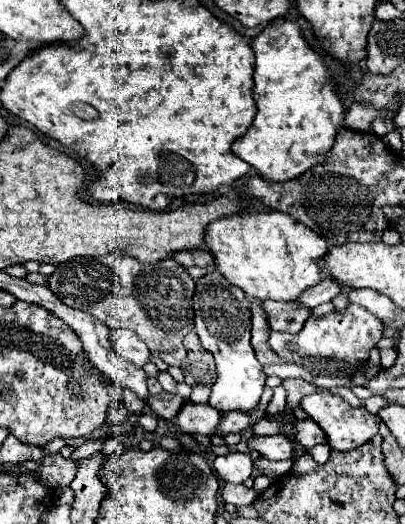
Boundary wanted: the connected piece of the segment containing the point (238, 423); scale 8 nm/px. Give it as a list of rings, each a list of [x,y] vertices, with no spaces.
[[[266,387],[266,393],[264,397],[260,399],[260,405],[252,411],[236,411],[236,413],[224,413],[224,425],[220,425],[218,431],[222,433],[230,433],[230,431],[244,431],[248,427],[254,427],[262,417],[264,417],[264,409],[266,409],[266,403],[270,401],[272,397],[272,389]]]

